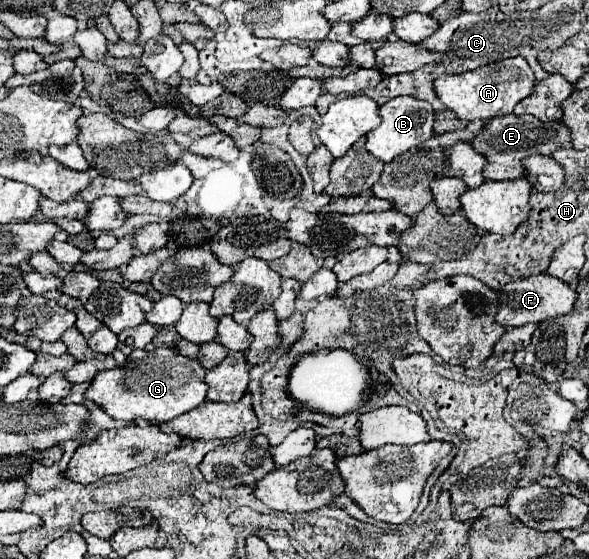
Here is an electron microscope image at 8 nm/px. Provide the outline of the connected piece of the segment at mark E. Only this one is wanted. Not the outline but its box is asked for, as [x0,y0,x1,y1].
[470,116,570,180]

